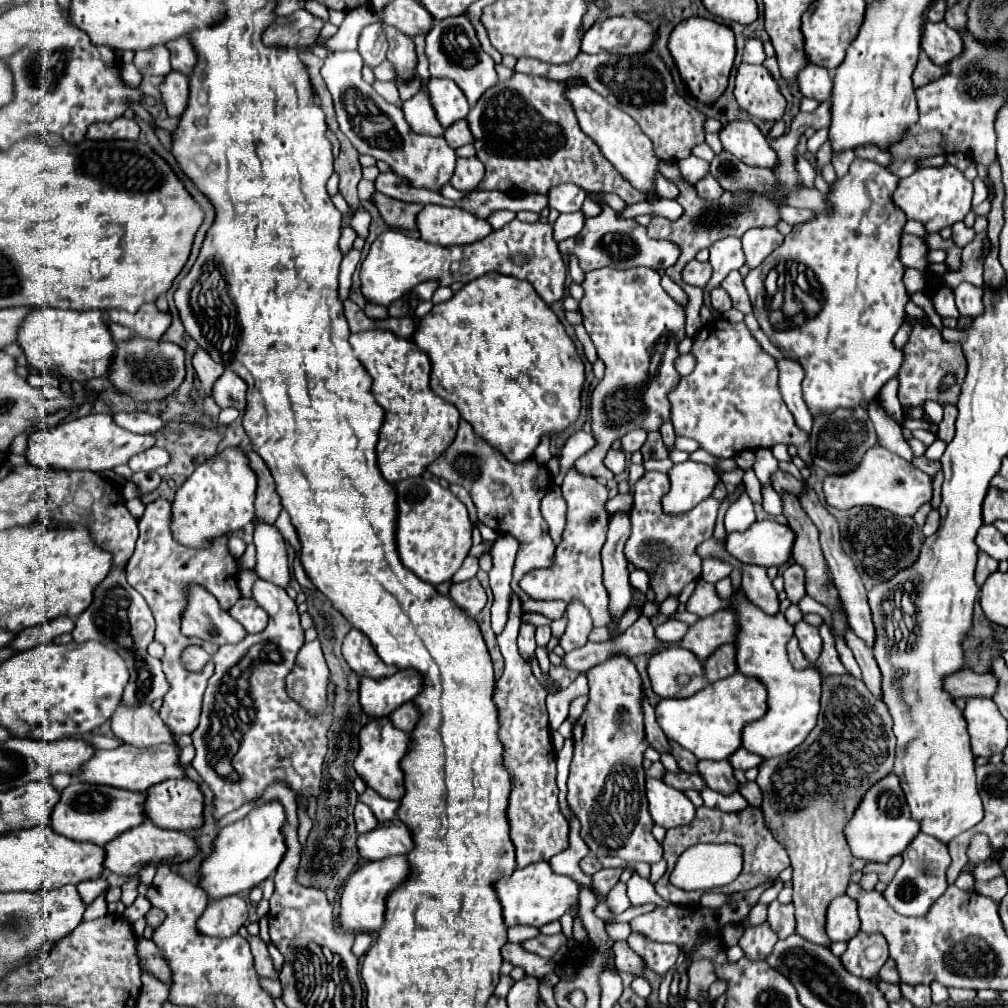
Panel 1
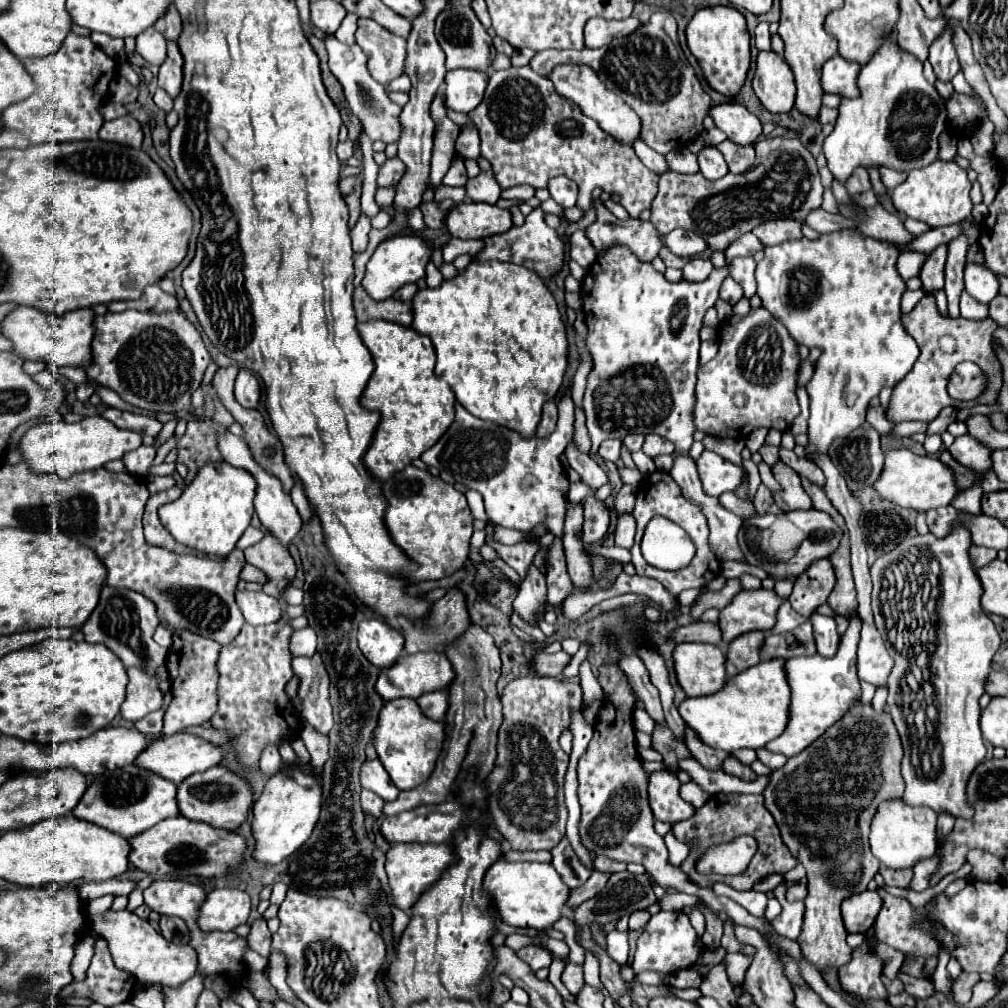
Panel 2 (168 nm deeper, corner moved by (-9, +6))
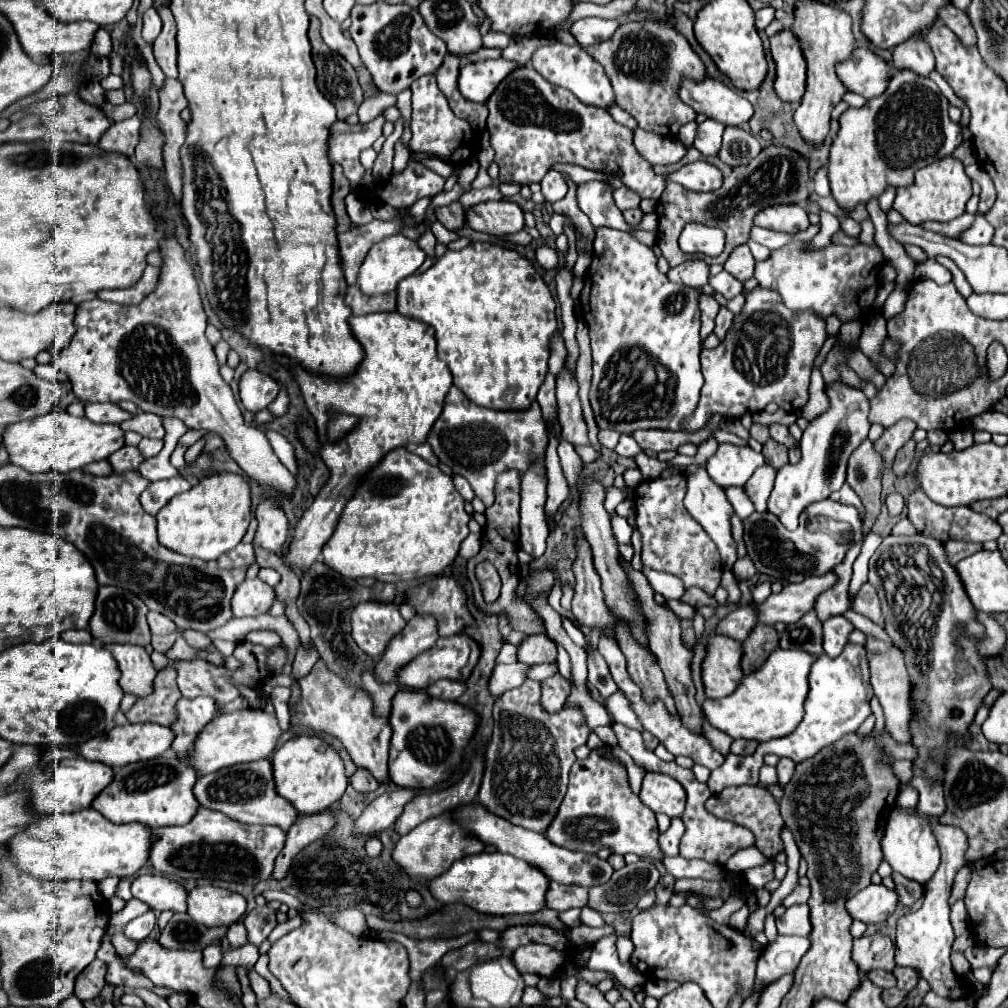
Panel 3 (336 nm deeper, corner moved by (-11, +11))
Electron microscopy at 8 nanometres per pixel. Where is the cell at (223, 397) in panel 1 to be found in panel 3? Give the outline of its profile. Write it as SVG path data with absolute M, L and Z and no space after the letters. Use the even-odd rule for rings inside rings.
M247 370L239 380L239 398L253 414L267 408L277 398L277 394L279 384L259 370Z

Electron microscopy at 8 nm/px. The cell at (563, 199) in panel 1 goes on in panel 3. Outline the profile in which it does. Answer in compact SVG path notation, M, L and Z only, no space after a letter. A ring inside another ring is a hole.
M549 170L541 180L541 192L547 202L557 202L567 194L567 184L559 172Z

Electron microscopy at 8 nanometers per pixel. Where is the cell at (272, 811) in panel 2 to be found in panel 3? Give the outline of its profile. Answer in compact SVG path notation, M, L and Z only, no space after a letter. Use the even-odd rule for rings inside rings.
M295 736L287 740L273 754L273 774L275 774L277 794L291 800L291 804L301 814L313 814L333 806L345 794L347 788L343 758L333 748L333 744L325 742L319 736Z

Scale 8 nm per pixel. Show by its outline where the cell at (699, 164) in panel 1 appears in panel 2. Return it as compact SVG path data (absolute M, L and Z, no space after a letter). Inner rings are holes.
M689 149L667 153L665 157L667 157L667 163L669 163L669 169L673 169L677 173L697 173L699 171L697 155L691 153Z

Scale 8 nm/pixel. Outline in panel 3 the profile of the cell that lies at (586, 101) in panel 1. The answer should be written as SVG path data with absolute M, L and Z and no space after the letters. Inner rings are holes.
M553 42L547 46L541 46L533 52L531 56L531 66L551 84L567 88L569 92L573 92L581 102L585 104L593 104L593 106L601 106L605 108L605 104L609 104L609 100L613 100L613 90L609 84L609 78L605 76L601 64L597 64L581 46L567 46L561 42Z

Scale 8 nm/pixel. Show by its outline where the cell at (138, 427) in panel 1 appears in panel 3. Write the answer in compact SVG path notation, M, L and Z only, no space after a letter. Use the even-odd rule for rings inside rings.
M85 404L85 416L93 422L111 422L111 424L119 424L123 420L133 418L133 414L121 410L117 404Z

